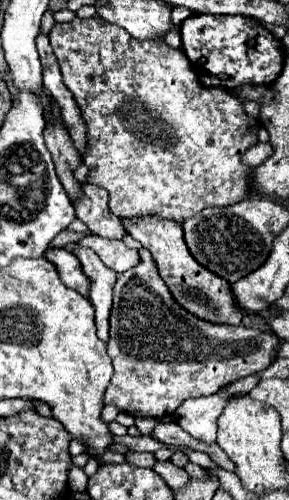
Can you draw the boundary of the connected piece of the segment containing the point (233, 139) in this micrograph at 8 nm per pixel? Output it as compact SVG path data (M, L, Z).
M99 16L75 18L69 24L55 24L53 30L49 32L49 40L51 40L53 52L59 60L63 82L71 90L71 94L73 94L79 110L81 110L81 116L87 124L87 146L83 152L83 164L89 168L87 182L101 186L109 192L109 208L115 216L119 216L119 218L159 216L159 218L167 218L167 220L183 224L185 218L197 216L203 208L227 206L227 204L235 204L235 202L241 202L243 198L247 198L247 194L249 194L249 190L247 190L249 188L249 172L251 170L241 164L241 154L249 146L257 144L257 130L261 124L257 120L249 118L243 112L243 102L239 98L235 98L233 94L229 94L225 88L203 86L197 72L193 70L191 62L187 60L187 56L181 50L171 48L165 42L153 42L153 40L139 42L129 32L125 32L123 28L113 26L109 22L103 22L103 18L99 18Z

